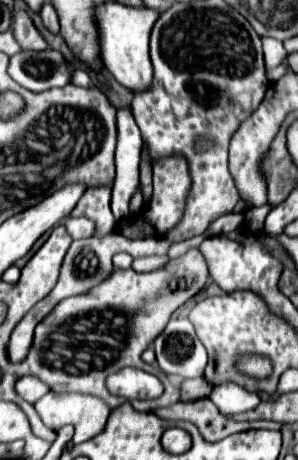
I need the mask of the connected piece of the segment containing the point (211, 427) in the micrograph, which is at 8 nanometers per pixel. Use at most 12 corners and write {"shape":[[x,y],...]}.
{"shape":[[209,398],[177,402],[155,410],[163,420],[187,420],[203,438],[217,442],[229,434],[269,428],[271,420],[237,422],[219,414]]}

